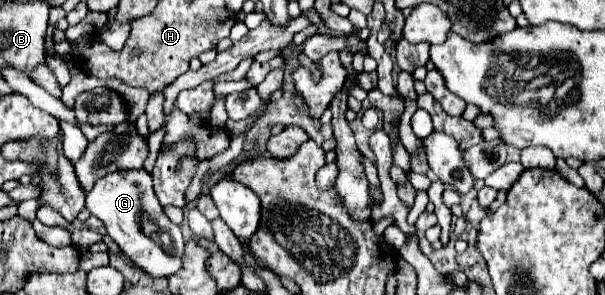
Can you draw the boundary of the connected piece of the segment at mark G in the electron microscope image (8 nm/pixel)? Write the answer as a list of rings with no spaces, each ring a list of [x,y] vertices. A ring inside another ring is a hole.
[[[113,171],[103,179],[97,179],[93,189],[87,193],[87,203],[91,215],[105,223],[109,237],[121,247],[121,251],[147,275],[169,277],[181,267],[183,237],[179,225],[175,225],[157,201],[153,191],[153,177],[147,171]],[[145,217],[145,221],[143,221]]]

